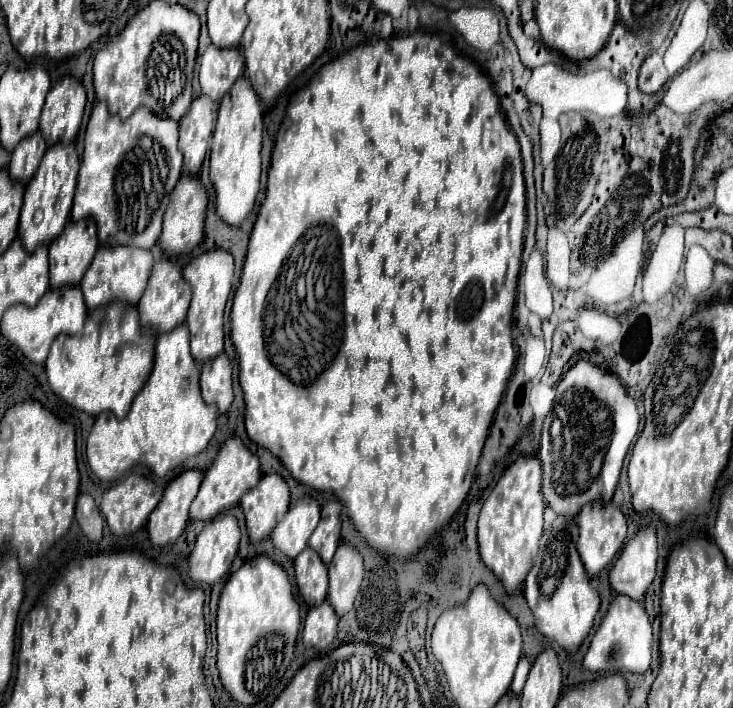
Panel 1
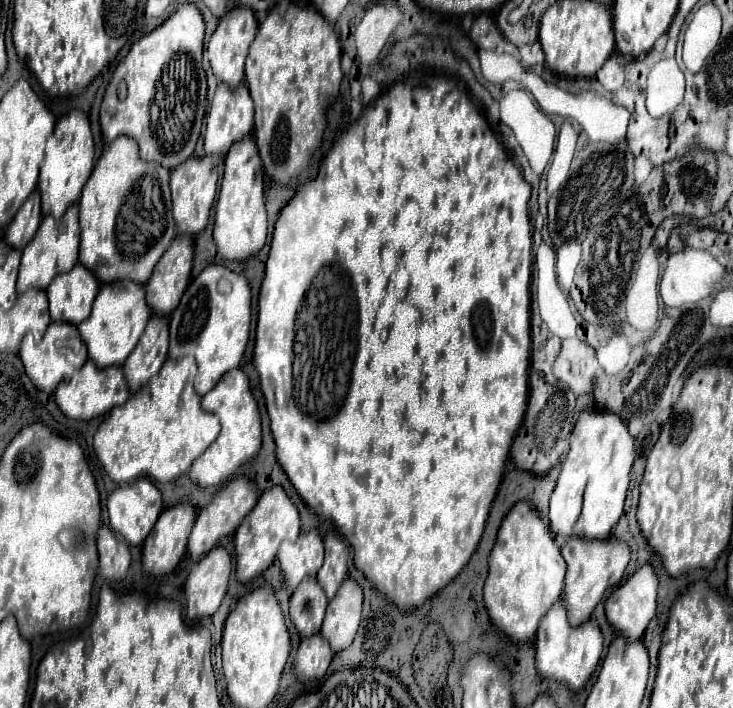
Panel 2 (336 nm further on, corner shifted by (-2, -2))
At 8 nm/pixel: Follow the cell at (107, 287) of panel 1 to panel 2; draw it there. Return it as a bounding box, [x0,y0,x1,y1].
[78,281,152,367]

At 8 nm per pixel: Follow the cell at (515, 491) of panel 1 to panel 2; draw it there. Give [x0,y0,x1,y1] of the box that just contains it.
[484,501,566,641]

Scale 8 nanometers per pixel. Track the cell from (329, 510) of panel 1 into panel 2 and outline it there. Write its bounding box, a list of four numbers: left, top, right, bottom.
[318,531,346,599]

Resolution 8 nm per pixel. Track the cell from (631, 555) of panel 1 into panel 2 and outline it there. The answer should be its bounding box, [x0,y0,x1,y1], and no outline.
[604,565,658,639]

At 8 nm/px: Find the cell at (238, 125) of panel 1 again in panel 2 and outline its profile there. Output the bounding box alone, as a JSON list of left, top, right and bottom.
[214,135,266,259]

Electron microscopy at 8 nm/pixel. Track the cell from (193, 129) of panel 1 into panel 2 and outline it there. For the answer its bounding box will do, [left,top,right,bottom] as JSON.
[170,157,218,235]

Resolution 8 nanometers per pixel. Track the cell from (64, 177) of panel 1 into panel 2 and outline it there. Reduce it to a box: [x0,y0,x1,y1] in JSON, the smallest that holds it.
[18,203,80,293]

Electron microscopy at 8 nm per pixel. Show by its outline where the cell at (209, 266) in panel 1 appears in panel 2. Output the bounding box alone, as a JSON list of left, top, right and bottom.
[170,265,250,395]

